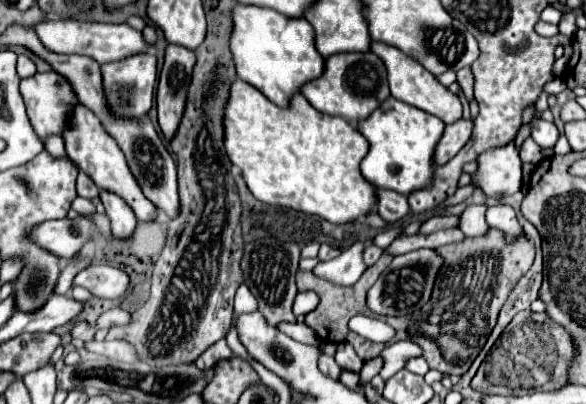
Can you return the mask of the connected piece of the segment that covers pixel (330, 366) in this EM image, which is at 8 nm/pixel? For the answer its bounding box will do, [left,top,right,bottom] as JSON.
[318,356,342,380]

